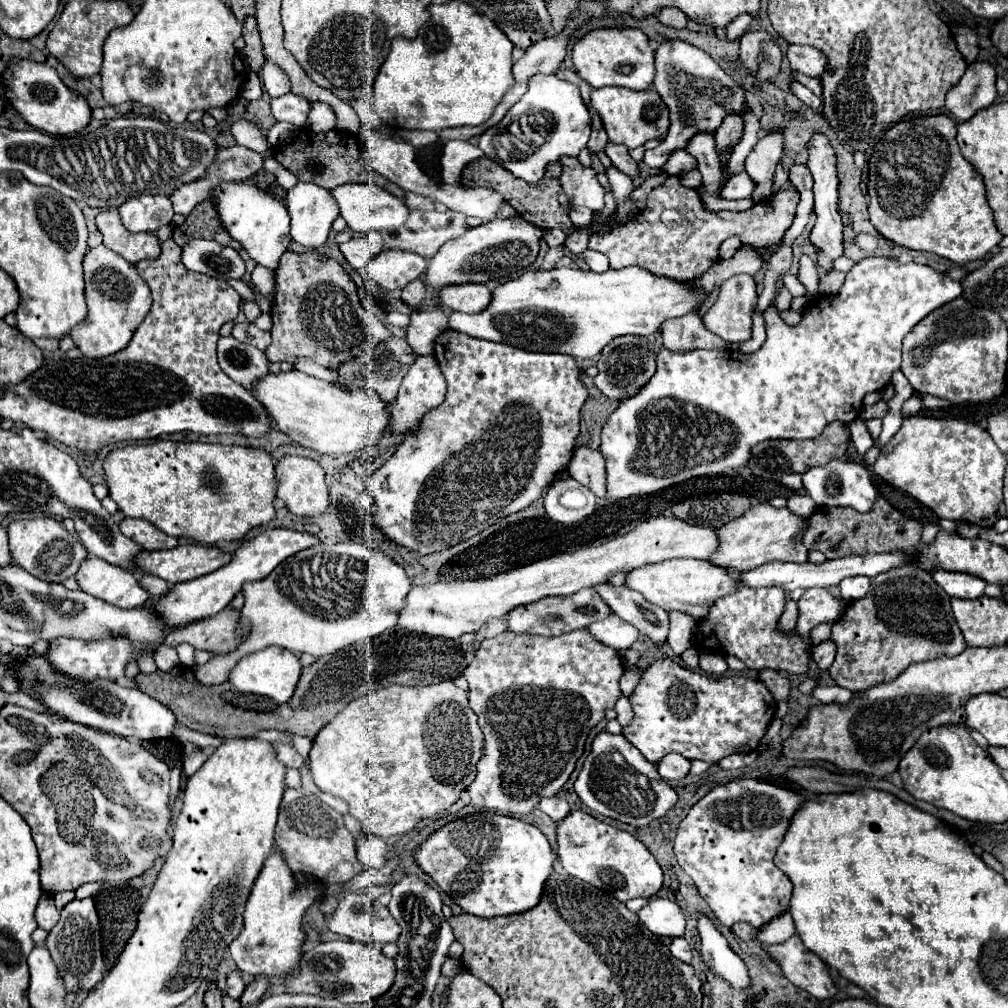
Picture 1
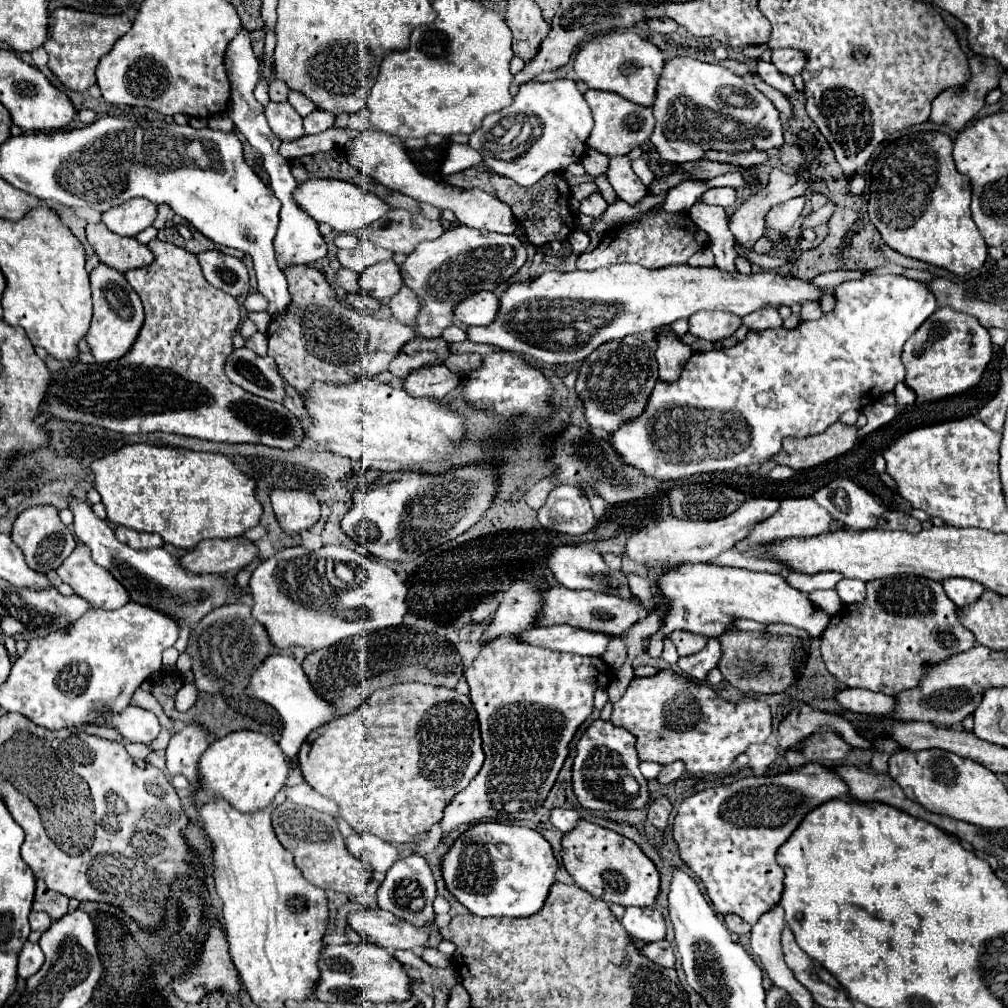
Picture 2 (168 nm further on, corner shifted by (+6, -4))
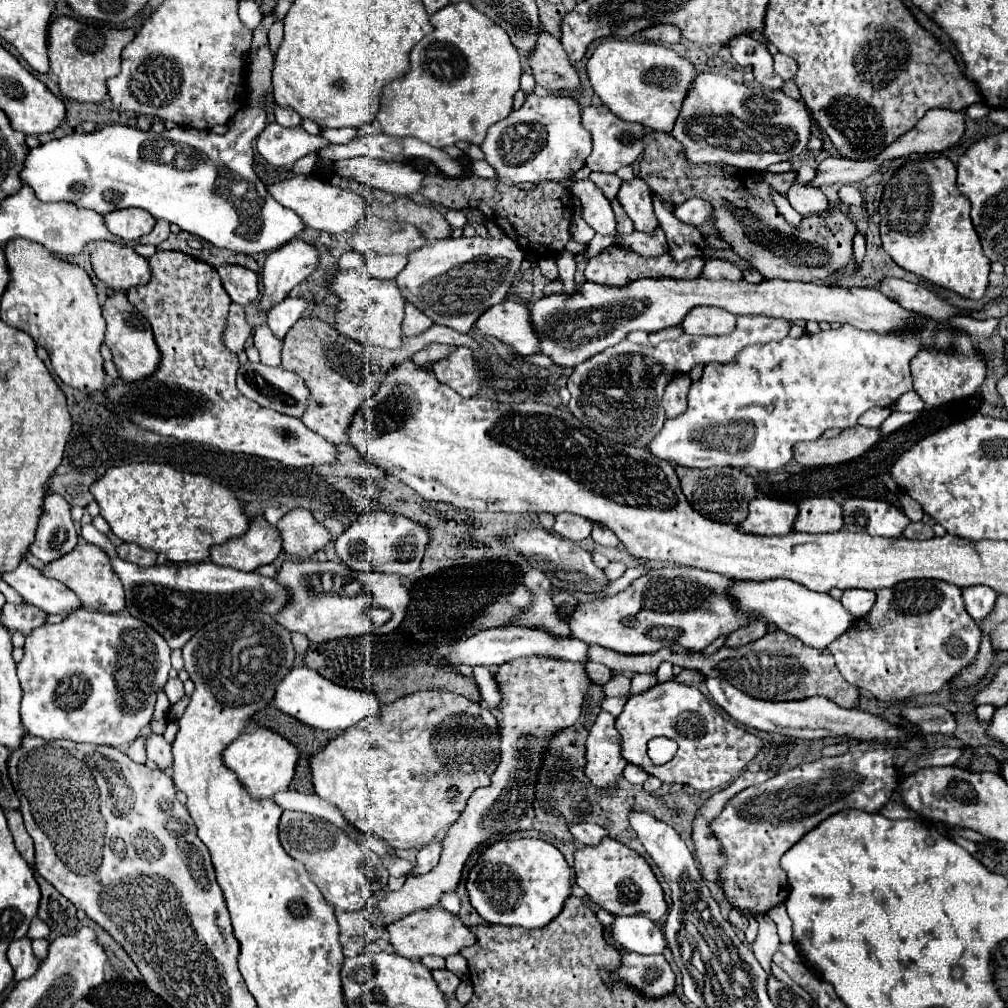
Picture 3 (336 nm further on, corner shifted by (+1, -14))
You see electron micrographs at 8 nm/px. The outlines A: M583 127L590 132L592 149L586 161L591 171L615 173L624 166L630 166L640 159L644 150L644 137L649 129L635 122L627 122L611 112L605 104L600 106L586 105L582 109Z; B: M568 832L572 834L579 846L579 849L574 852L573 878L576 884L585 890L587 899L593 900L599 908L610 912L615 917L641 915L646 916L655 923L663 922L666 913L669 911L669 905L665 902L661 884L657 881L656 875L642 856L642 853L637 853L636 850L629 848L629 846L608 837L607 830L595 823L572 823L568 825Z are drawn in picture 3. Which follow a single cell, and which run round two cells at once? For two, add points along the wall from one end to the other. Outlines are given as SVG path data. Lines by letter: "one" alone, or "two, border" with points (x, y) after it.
A: one
B: two, border (607, 837), (604, 836), (593, 845), (582, 844), (579, 846)

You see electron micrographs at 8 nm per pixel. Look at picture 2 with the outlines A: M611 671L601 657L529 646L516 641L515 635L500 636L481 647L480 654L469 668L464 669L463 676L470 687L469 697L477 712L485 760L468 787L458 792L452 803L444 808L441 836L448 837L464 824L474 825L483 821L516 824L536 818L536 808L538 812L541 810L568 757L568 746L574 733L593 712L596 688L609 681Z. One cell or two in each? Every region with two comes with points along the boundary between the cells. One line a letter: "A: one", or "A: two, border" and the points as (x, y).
A: one

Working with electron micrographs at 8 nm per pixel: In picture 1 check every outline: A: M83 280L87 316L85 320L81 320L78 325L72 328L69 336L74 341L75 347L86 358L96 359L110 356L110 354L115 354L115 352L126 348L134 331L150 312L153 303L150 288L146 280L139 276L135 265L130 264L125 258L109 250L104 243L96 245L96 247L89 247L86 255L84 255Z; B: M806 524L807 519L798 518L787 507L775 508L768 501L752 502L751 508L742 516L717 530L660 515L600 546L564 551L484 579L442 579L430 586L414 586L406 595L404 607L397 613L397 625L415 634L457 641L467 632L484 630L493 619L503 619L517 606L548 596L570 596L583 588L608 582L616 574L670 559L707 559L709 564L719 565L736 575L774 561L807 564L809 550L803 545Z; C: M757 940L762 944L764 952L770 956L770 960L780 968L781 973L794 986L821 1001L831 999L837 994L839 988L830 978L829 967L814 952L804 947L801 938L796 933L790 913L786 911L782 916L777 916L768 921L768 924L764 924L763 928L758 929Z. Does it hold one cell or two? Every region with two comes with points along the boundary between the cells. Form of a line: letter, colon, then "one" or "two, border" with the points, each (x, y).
A: one
B: two, border (716, 530), (714, 532), (717, 545), (714, 551), (706, 558)
C: two, border (796, 933), (782, 942), (764, 944), (762, 946)

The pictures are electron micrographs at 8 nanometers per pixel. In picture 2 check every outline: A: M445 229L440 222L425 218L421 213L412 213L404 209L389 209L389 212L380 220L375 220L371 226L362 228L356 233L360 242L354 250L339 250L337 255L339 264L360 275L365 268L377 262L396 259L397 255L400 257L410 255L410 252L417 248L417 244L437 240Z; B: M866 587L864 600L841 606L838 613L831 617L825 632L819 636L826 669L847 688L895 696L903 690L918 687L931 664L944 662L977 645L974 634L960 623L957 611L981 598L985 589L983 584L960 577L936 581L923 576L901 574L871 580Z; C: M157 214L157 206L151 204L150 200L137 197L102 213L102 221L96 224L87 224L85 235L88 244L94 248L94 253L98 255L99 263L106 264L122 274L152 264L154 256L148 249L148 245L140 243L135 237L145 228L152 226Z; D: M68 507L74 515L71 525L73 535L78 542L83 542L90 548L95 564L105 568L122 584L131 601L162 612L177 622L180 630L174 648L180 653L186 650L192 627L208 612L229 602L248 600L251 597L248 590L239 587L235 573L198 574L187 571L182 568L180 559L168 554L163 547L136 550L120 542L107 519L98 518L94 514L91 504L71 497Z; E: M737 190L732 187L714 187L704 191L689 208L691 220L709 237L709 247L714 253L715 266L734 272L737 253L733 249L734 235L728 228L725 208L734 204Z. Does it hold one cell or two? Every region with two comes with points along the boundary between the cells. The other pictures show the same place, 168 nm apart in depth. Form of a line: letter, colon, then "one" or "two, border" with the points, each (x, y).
A: two, border (360, 240), (367, 238), (378, 246), (385, 247), (397, 254)
B: two, border (941, 581), (940, 583), (947, 597), (958, 608)
C: two, border (100, 221), (115, 233), (134, 237)
D: one
E: two, border (697, 202), (719, 205), (724, 208)

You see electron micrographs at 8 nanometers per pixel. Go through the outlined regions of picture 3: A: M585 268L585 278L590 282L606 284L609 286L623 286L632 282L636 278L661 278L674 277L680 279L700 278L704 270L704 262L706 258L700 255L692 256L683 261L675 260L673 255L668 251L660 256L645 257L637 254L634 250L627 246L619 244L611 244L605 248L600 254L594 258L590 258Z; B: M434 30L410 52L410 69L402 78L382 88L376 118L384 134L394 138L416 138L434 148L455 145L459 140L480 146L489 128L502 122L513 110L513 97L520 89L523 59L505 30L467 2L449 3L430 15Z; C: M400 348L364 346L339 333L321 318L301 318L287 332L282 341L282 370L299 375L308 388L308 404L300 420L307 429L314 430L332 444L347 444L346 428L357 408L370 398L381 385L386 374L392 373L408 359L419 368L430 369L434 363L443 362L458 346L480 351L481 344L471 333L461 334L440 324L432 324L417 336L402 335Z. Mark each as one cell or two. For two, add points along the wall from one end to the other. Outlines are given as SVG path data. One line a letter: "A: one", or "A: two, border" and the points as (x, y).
A: one
B: one
C: two, border (456, 346), (452, 344), (430, 344), (416, 351), (409, 358)

